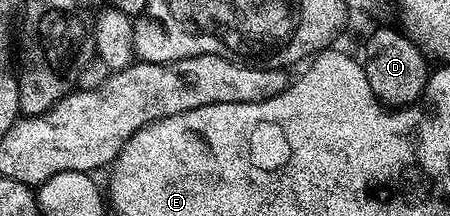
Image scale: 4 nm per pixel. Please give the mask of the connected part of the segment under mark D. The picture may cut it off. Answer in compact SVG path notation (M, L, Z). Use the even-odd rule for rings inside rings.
M379 27L367 39L361 54L363 72L369 81L369 89L379 102L391 109L398 109L420 102L427 90L429 66L427 59L419 52L419 47L407 35L394 31L391 27Z

